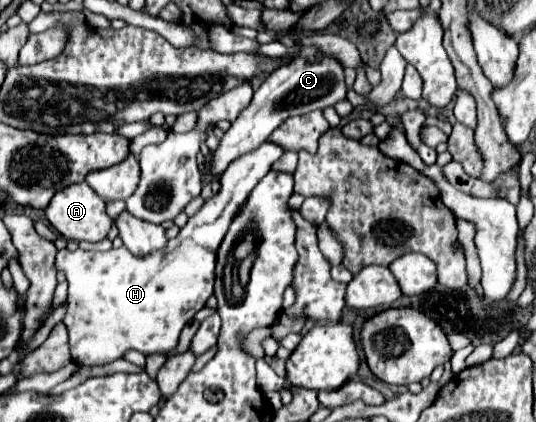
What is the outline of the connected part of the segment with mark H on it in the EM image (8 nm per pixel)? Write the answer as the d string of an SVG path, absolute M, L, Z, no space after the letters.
M265 141L265 145L259 145L255 151L235 159L227 171L221 175L219 191L203 203L203 207L187 221L187 225L179 231L175 239L171 239L161 251L155 251L147 257L135 257L125 247L111 249L105 253L95 251L83 251L83 249L61 249L57 253L55 269L65 273L65 279L69 283L67 293L67 311L63 317L63 323L69 331L69 345L71 345L71 357L79 365L105 365L115 359L123 359L123 355L129 349L141 351L143 355L171 353L177 343L181 329L195 317L199 309L205 307L207 299L213 295L213 281L215 281L215 259L217 249L237 213L237 209L245 203L253 187L267 175L271 165L283 155L283 149L279 145L273 145Z

